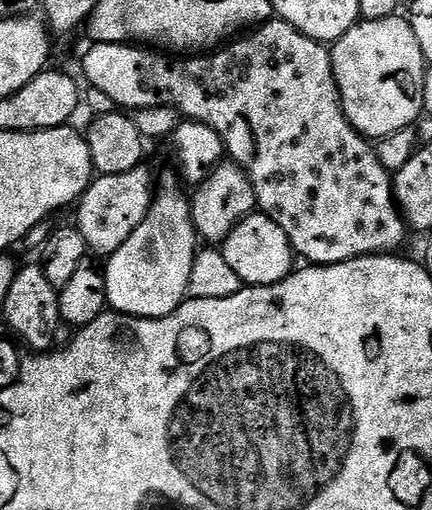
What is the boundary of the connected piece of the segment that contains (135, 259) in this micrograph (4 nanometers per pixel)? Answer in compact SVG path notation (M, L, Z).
M164 174L161 178L159 175L158 189L146 220L134 228L130 240L111 254L108 266L106 262L103 267L108 306L117 314L129 314L131 318L165 318L188 298L198 235L192 223L189 195L180 191L181 179L173 174Z

